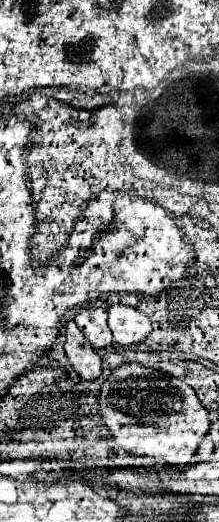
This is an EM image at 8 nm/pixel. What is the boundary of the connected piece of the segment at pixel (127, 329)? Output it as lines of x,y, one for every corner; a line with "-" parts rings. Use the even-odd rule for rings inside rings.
113,304
109,310
109,328
113,332
113,342
121,346
131,346
143,342
151,334
151,320
147,314
133,306

